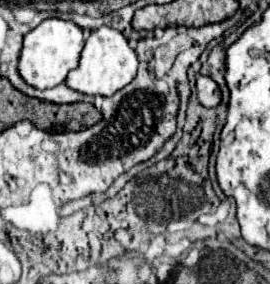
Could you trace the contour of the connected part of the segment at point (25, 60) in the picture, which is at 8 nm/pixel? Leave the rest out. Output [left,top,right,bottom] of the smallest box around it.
[19,18,85,90]

